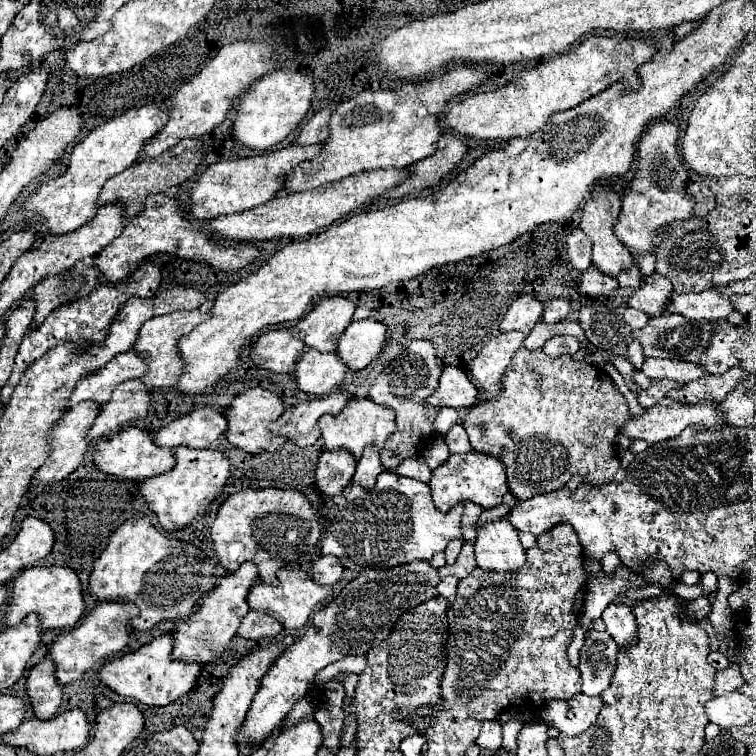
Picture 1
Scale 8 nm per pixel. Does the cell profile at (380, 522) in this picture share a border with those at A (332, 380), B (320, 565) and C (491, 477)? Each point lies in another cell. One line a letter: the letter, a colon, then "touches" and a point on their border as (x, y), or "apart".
A: apart
B: touches (337, 559)
C: touches (435, 506)

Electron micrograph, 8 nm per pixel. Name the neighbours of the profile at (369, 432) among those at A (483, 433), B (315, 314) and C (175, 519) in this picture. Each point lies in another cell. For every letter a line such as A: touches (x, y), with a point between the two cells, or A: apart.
A: apart
B: apart
C: apart

